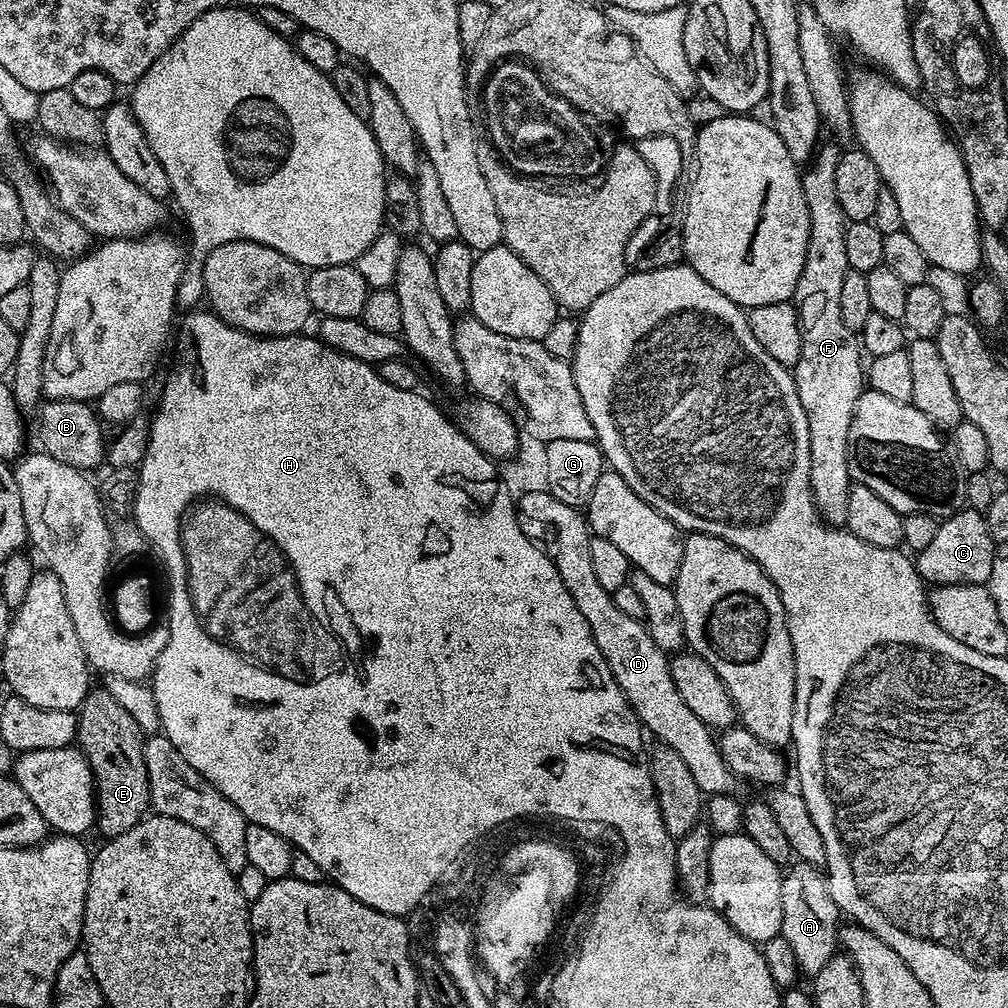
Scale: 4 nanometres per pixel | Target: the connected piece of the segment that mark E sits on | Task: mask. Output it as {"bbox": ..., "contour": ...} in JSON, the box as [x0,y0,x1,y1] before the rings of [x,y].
{"bbox":[76,686,150,838],"contour":[[[103,686],[93,687],[80,704],[76,721],[76,740],[80,751],[83,752],[92,768],[92,779],[96,786],[95,827],[100,828],[104,838],[126,834],[126,830],[130,830],[138,821],[144,819],[149,811],[150,790],[148,789],[146,762],[142,758],[145,739],[145,733],[140,731],[138,722],[130,718],[130,713]]]}

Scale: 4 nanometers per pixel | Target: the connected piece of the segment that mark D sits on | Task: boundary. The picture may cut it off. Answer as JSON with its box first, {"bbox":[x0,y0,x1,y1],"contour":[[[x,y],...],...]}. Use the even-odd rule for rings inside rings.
{"bbox":[518,490,734,793],"contour":[[[547,490],[521,496],[518,512],[525,523],[534,522],[546,527],[548,536],[542,540],[543,545],[548,548],[554,546],[551,555],[554,566],[558,574],[562,574],[562,582],[566,582],[566,590],[570,590],[574,606],[578,606],[578,610],[582,610],[582,618],[590,622],[594,642],[598,642],[602,658],[606,658],[641,725],[649,733],[652,731],[659,743],[675,750],[682,762],[690,766],[690,774],[694,774],[694,782],[698,782],[701,793],[731,793],[734,777],[722,758],[717,737],[713,729],[704,724],[702,718],[698,718],[698,714],[686,706],[686,702],[682,702],[682,694],[678,694],[674,686],[669,657],[656,645],[654,638],[650,638],[644,621],[622,614],[622,610],[614,606],[612,593],[602,590],[602,585],[598,583],[590,559],[593,533],[588,527],[585,513],[574,506],[566,506],[566,502],[558,502],[558,498]]]}

